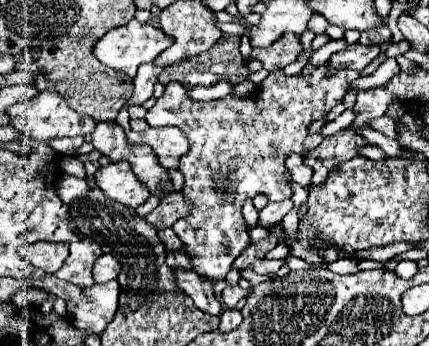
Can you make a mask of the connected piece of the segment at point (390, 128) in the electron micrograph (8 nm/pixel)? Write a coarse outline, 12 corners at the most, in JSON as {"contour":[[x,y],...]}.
{"contour":[[387,116],[369,122],[373,130],[389,138],[397,138],[395,118]]}

